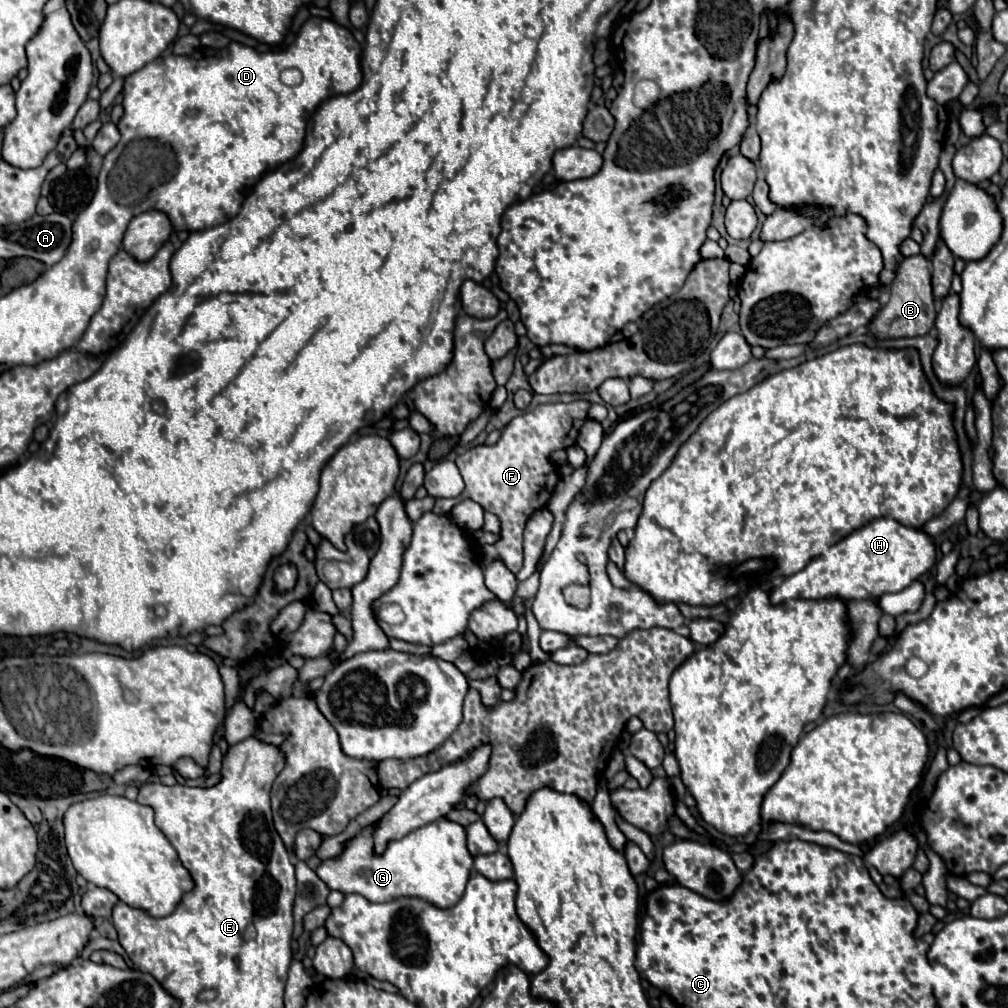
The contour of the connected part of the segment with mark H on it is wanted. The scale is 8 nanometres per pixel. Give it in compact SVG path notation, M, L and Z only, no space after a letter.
M877 518L845 536L845 540L833 544L833 548L825 550L821 556L813 558L801 572L787 576L769 592L769 602L781 604L789 598L841 598L845 602L877 600L887 592L901 592L933 566L935 546L925 532L903 526L893 518Z

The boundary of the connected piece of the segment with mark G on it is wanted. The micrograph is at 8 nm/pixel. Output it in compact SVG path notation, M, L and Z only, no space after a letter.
M439 818L431 826L421 826L401 840L389 842L381 856L373 854L371 828L367 826L353 838L337 860L325 860L317 868L317 876L331 888L345 894L357 892L371 902L389 902L411 896L429 900L435 908L451 908L465 892L465 884L473 870L473 856L467 850L465 828Z

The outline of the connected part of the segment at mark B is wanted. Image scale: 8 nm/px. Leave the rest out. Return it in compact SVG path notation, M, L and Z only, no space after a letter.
M921 254L905 258L899 266L895 282L889 286L889 302L883 306L877 316L869 324L869 334L875 340L889 340L889 338L909 338L909 336L925 336L935 324L935 300L931 292L931 270L929 260Z

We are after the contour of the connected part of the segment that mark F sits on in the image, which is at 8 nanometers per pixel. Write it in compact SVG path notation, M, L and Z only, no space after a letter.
M577 400L571 404L537 406L535 410L529 410L513 418L493 446L479 444L467 450L465 454L457 456L455 462L465 480L465 490L457 498L437 498L433 512L447 514L457 502L471 498L477 504L481 504L484 511L493 512L501 518L501 540L487 548L479 548L483 566L487 566L495 558L501 558L513 574L521 570L525 522L537 508L543 508L549 502L551 492L559 482L557 466L549 460L549 456L553 450L575 444L581 426L589 418L587 412L589 402L585 400Z

